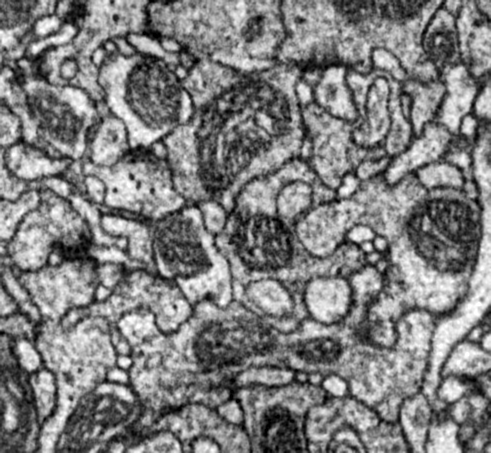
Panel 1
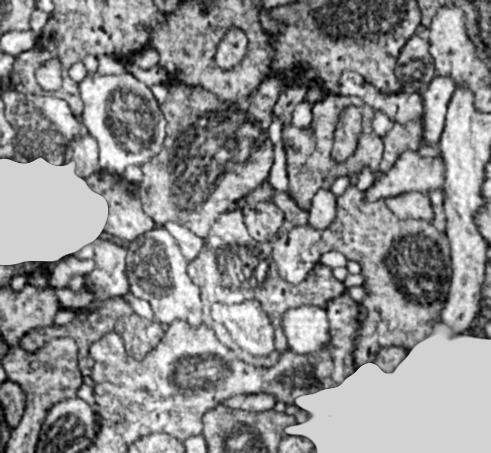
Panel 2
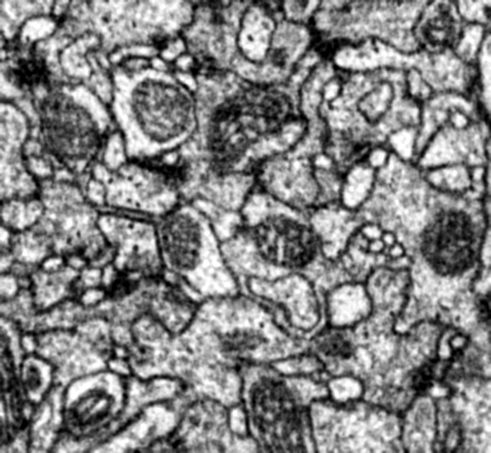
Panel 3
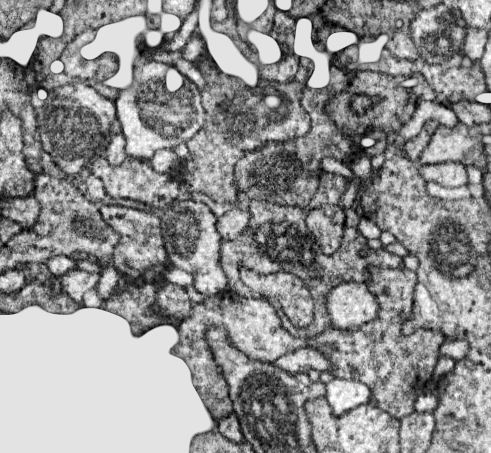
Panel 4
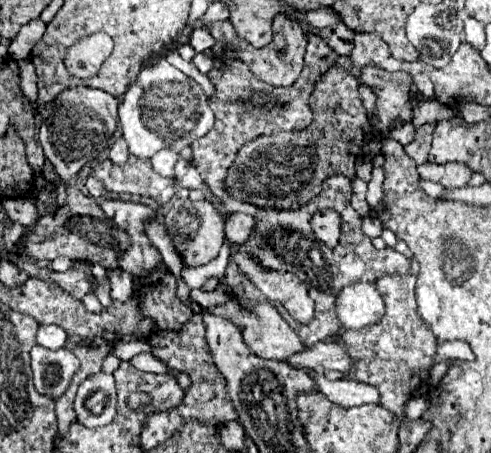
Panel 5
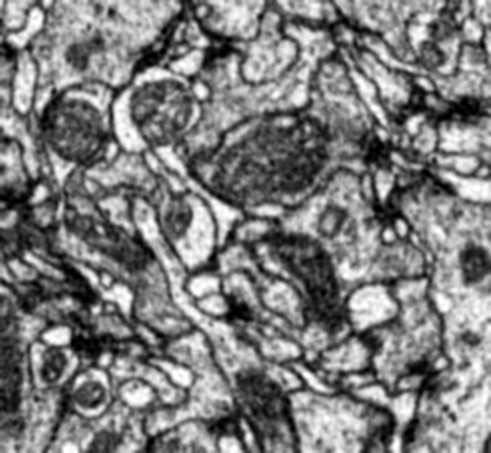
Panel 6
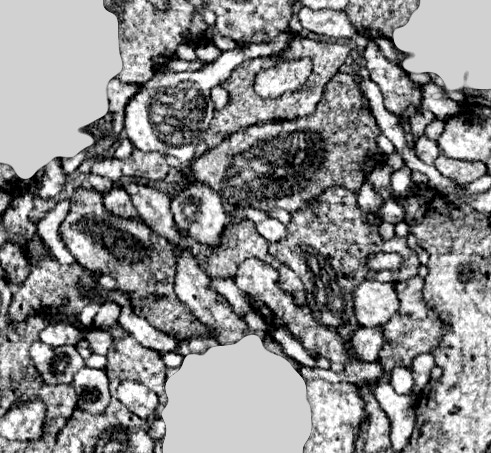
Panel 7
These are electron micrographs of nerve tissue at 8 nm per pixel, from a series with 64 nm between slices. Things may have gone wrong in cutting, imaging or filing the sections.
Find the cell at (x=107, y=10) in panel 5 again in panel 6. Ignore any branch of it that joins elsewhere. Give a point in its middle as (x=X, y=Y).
(x=92, y=4)

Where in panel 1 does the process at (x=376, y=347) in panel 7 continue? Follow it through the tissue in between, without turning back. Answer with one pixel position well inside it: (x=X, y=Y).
(x=271, y=377)

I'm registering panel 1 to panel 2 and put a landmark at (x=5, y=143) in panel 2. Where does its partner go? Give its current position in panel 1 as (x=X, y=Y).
(x=30, y=134)

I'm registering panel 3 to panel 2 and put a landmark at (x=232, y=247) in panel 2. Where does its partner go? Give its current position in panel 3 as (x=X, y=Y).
(x=266, y=223)

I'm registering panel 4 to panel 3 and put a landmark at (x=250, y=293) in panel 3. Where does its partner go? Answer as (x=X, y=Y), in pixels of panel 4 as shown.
(x=241, y=290)

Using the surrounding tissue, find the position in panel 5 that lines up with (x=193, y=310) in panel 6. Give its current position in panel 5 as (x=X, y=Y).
(x=198, y=303)

